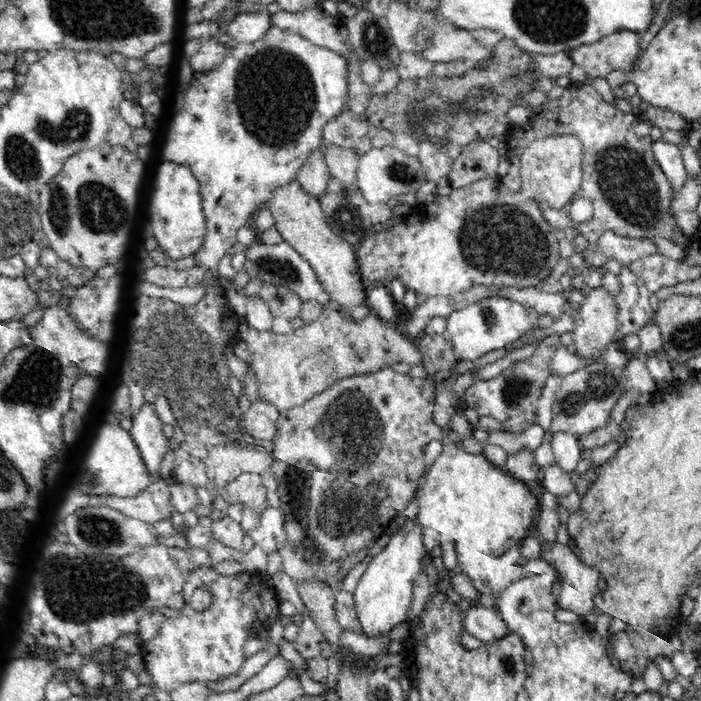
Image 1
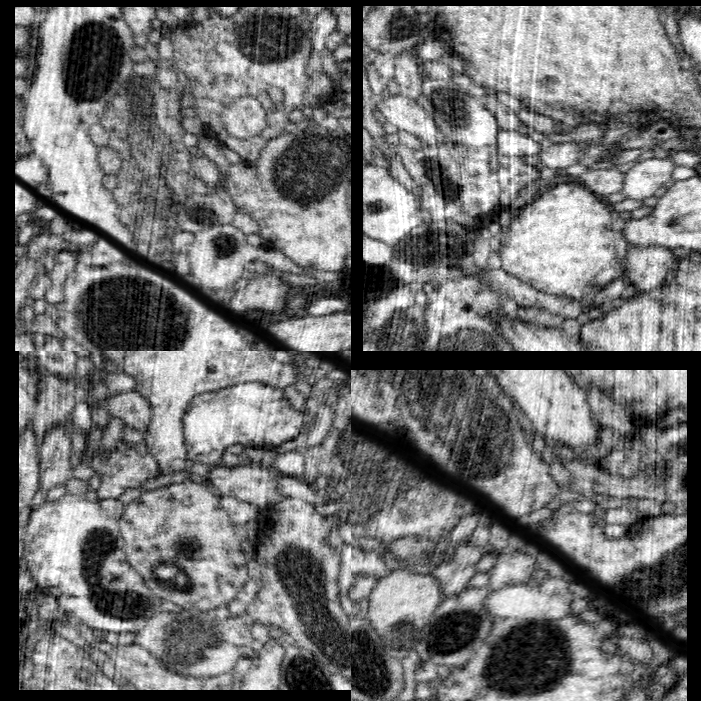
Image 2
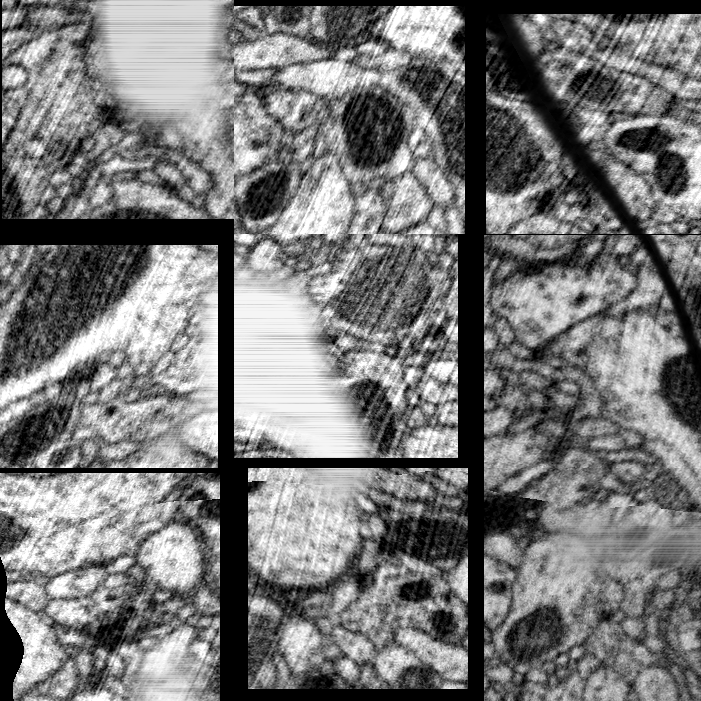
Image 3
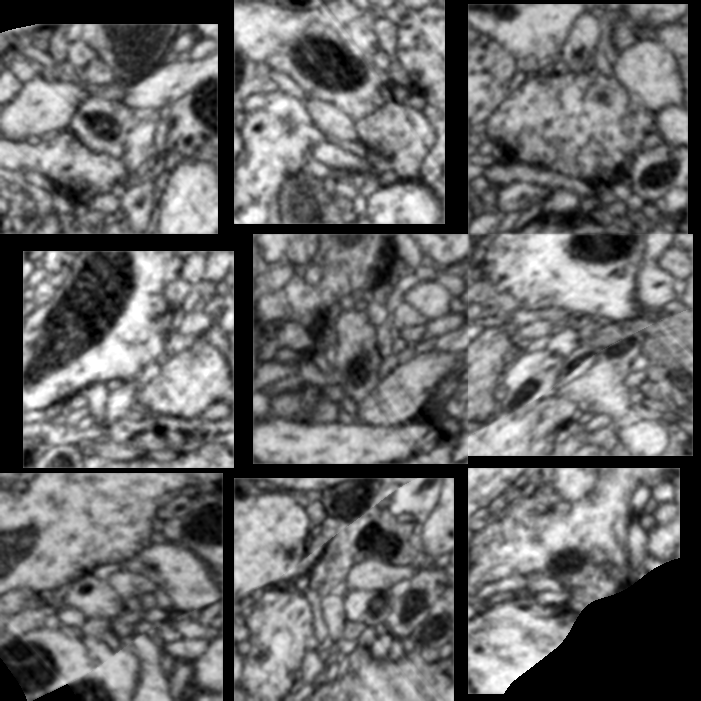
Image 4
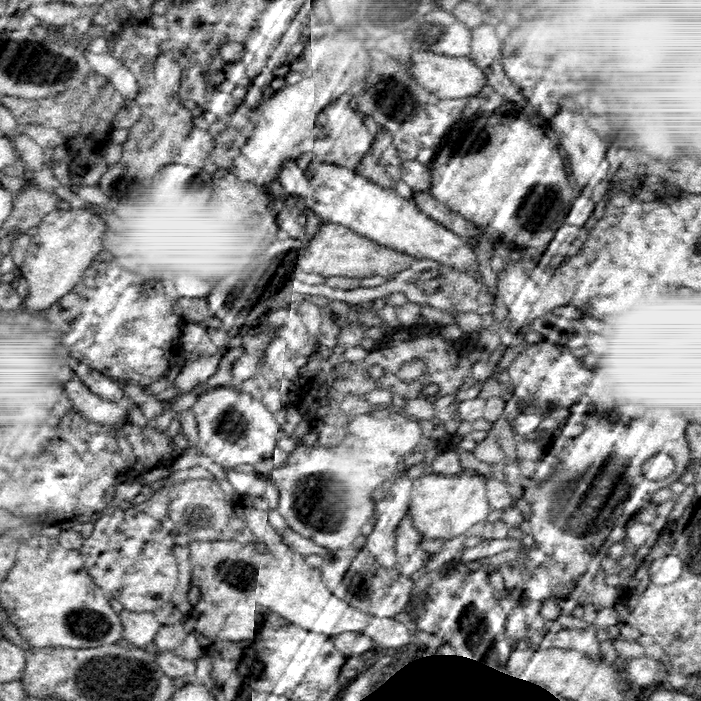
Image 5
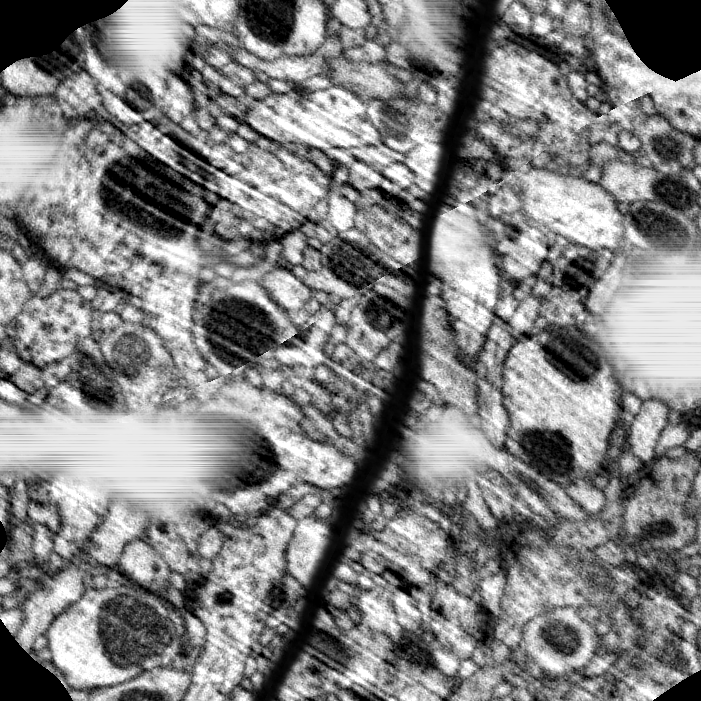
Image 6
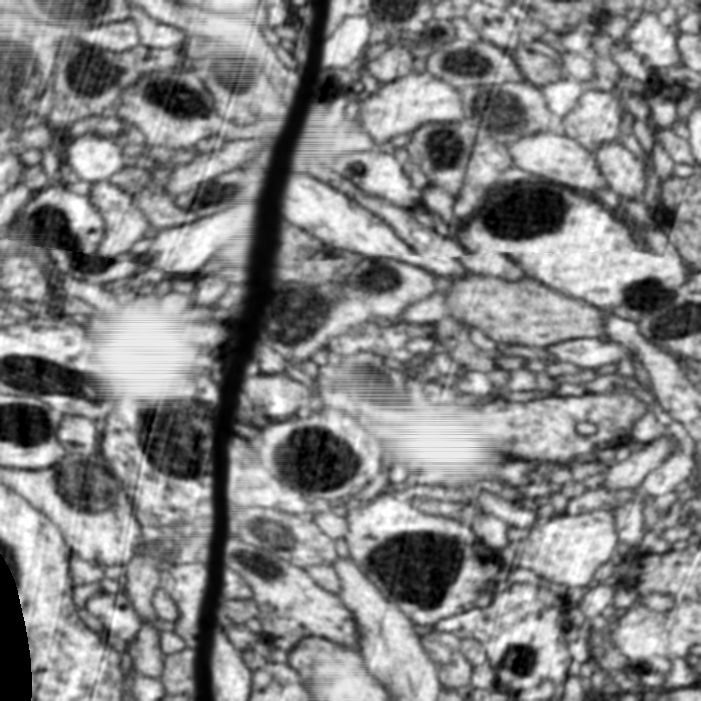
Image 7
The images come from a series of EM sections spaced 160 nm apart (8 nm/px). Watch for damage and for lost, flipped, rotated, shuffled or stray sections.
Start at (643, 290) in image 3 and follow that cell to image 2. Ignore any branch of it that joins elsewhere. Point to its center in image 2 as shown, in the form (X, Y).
(136, 411)

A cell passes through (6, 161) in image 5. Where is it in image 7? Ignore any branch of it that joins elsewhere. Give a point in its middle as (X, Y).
(97, 159)

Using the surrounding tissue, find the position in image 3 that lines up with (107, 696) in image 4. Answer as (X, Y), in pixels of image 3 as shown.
(25, 698)

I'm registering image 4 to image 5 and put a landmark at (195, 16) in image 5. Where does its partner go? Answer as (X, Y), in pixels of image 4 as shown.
(608, 519)

